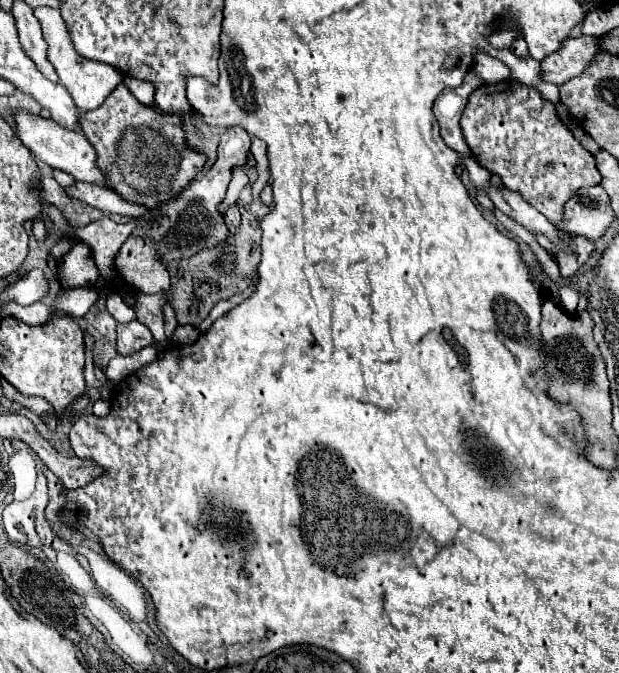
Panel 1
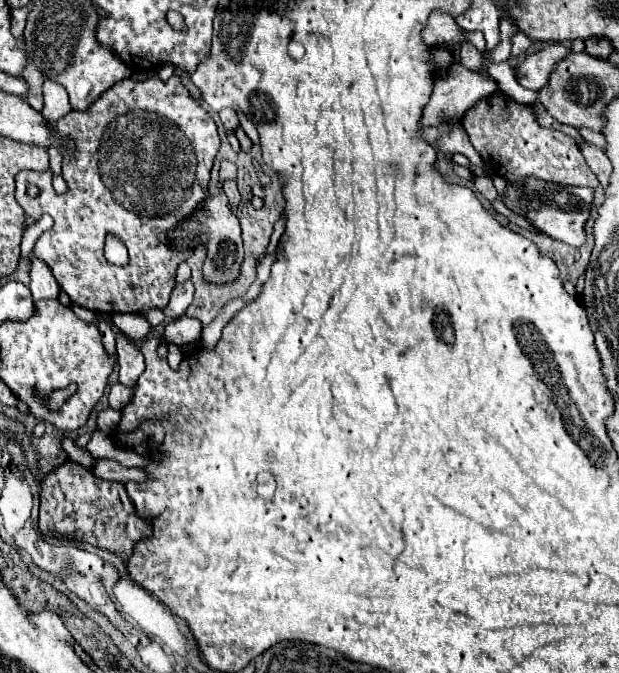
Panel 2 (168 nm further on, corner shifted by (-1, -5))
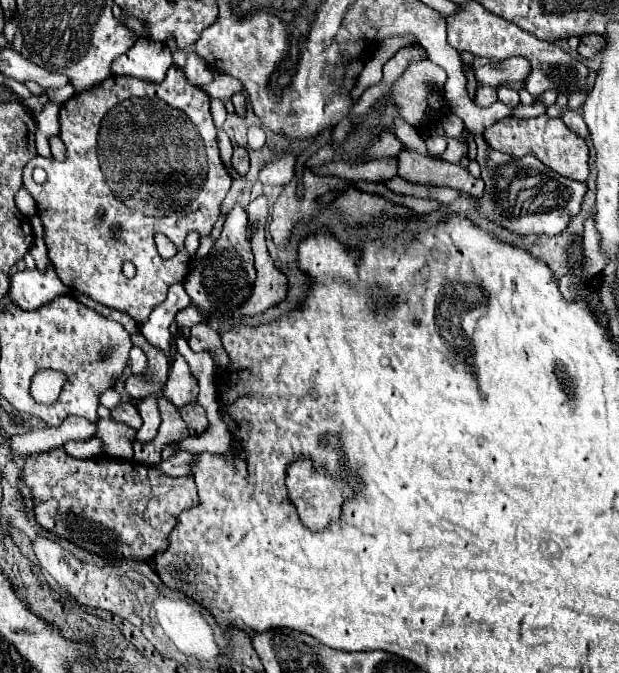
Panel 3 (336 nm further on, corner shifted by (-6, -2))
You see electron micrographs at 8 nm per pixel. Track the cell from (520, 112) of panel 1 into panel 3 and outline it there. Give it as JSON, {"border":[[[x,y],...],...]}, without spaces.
{"border":[[[547,115],[535,117],[535,119],[517,119],[517,117],[505,117],[497,121],[495,125],[487,127],[483,133],[483,139],[489,147],[499,149],[513,159],[521,159],[525,155],[535,155],[543,165],[551,167],[559,175],[573,179],[573,181],[587,181],[589,177],[589,147],[587,143],[573,133],[561,119],[551,119]]]}

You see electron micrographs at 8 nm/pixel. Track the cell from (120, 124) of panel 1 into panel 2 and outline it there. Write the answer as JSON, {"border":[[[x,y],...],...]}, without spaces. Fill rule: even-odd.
{"border":[[[176,74],[166,82],[158,76],[150,76],[146,80],[124,78],[94,100],[88,110],[70,110],[58,120],[56,130],[62,138],[70,138],[70,142],[74,142],[74,158],[62,166],[68,190],[64,194],[54,192],[50,169],[44,172],[22,170],[16,176],[16,200],[24,208],[26,216],[40,220],[42,214],[50,214],[54,218],[54,226],[38,238],[34,254],[50,266],[60,288],[78,306],[102,314],[142,314],[144,310],[164,308],[176,284],[174,278],[178,264],[194,252],[192,246],[176,250],[168,240],[168,232],[178,222],[184,222],[208,196],[210,170],[220,148],[220,136],[212,116],[196,98],[190,96]],[[28,184],[36,184],[40,188],[38,198],[30,198],[26,194]],[[108,232],[116,234],[126,244],[128,264],[116,266],[104,258],[104,234]]]}

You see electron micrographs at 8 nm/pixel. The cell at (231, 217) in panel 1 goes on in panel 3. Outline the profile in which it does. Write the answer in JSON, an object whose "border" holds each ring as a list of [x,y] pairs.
{"border":[[[235,147],[235,153],[233,153],[233,169],[239,175],[245,175],[249,171],[249,157],[247,157],[247,151],[243,147]]]}

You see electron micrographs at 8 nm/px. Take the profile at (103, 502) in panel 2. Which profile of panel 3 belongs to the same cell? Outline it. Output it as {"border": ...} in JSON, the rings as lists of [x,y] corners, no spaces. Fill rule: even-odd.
{"border":[[[59,447],[29,457],[21,467],[25,473],[23,481],[35,495],[37,523],[107,559],[125,557],[149,561],[157,551],[167,547],[167,535],[175,527],[177,515],[197,503],[197,489],[189,475],[165,477],[135,461],[117,461],[101,455],[81,461],[69,457],[65,449]],[[103,483],[111,483],[111,489]],[[69,523],[87,525],[73,529]]]}

